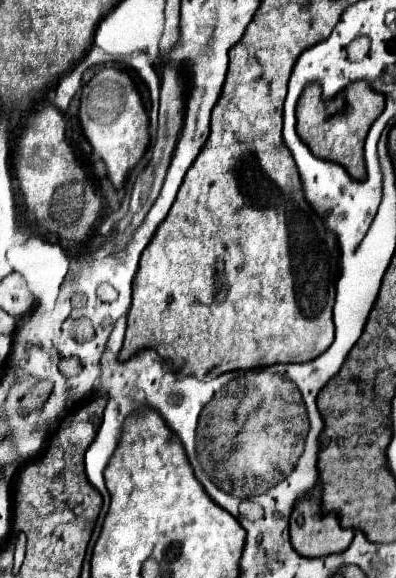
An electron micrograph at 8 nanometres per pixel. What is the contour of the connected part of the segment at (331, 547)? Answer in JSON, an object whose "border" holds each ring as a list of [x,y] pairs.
{"border":[[[320,486],[314,488],[312,496],[308,500],[300,500],[296,504],[296,510],[292,512],[290,518],[290,540],[294,550],[300,556],[306,558],[322,558],[322,556],[330,556],[330,554],[340,554],[344,550],[348,550],[352,538],[354,538],[354,530],[352,528],[340,528],[338,518],[334,514],[326,514],[320,516],[316,514],[314,508],[320,508]]]}

